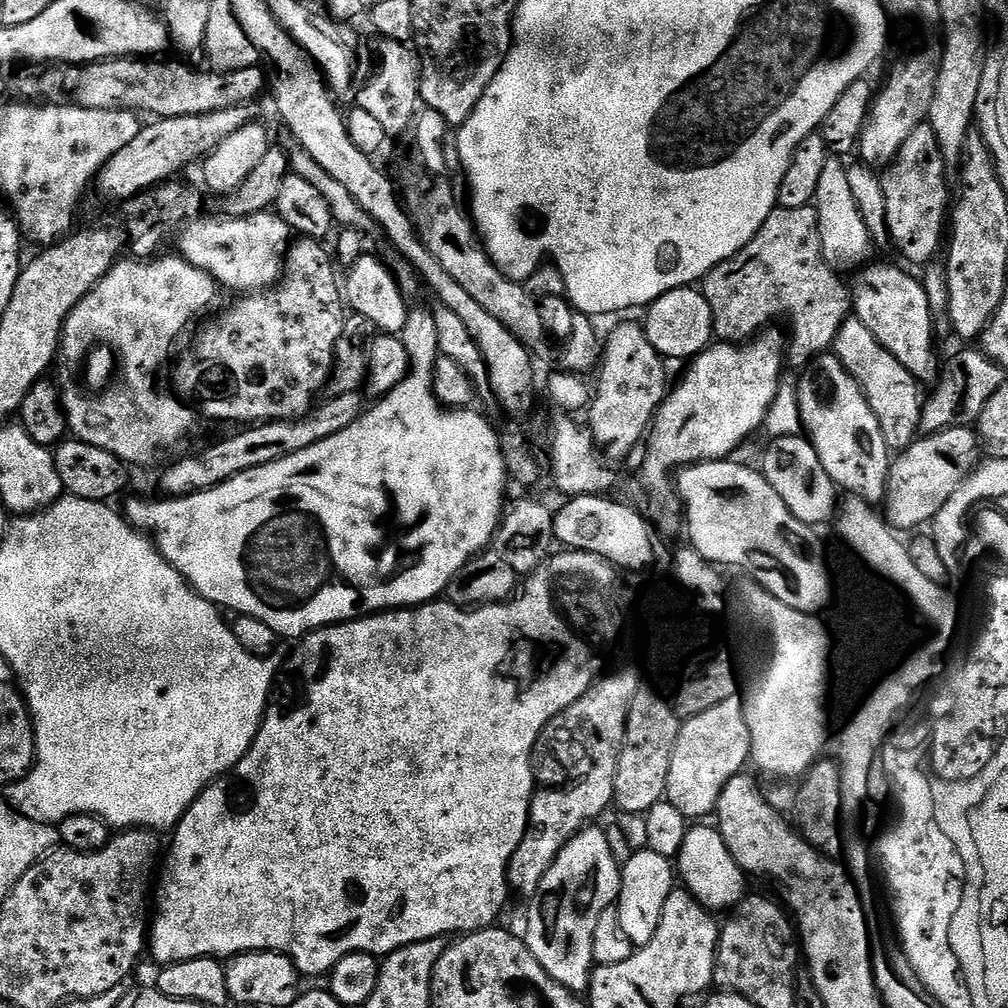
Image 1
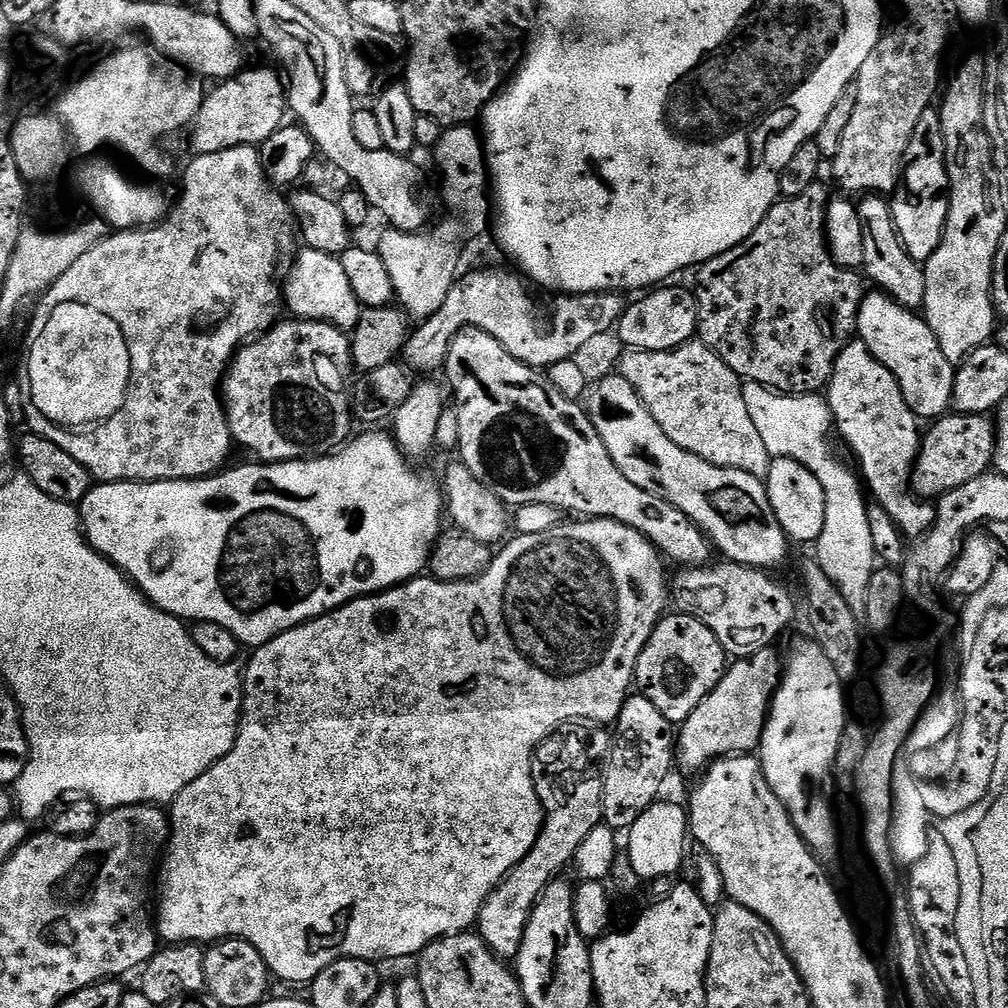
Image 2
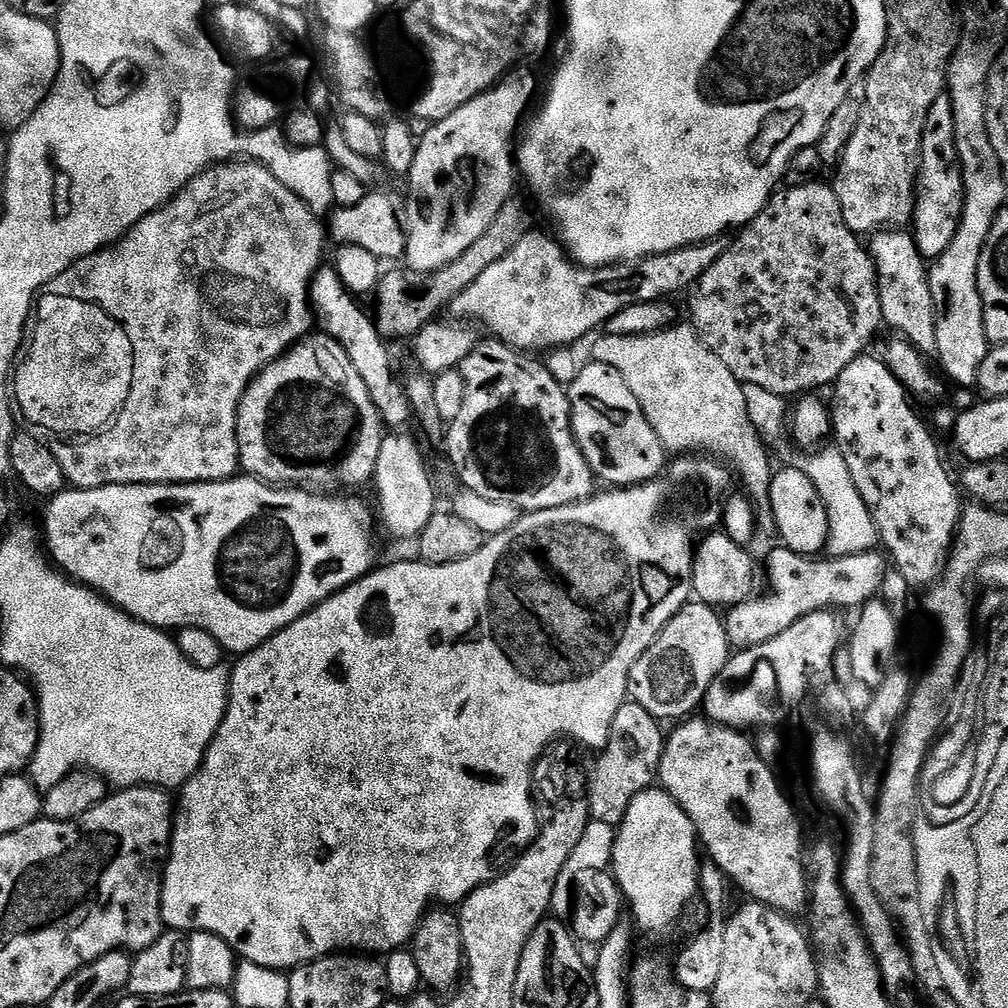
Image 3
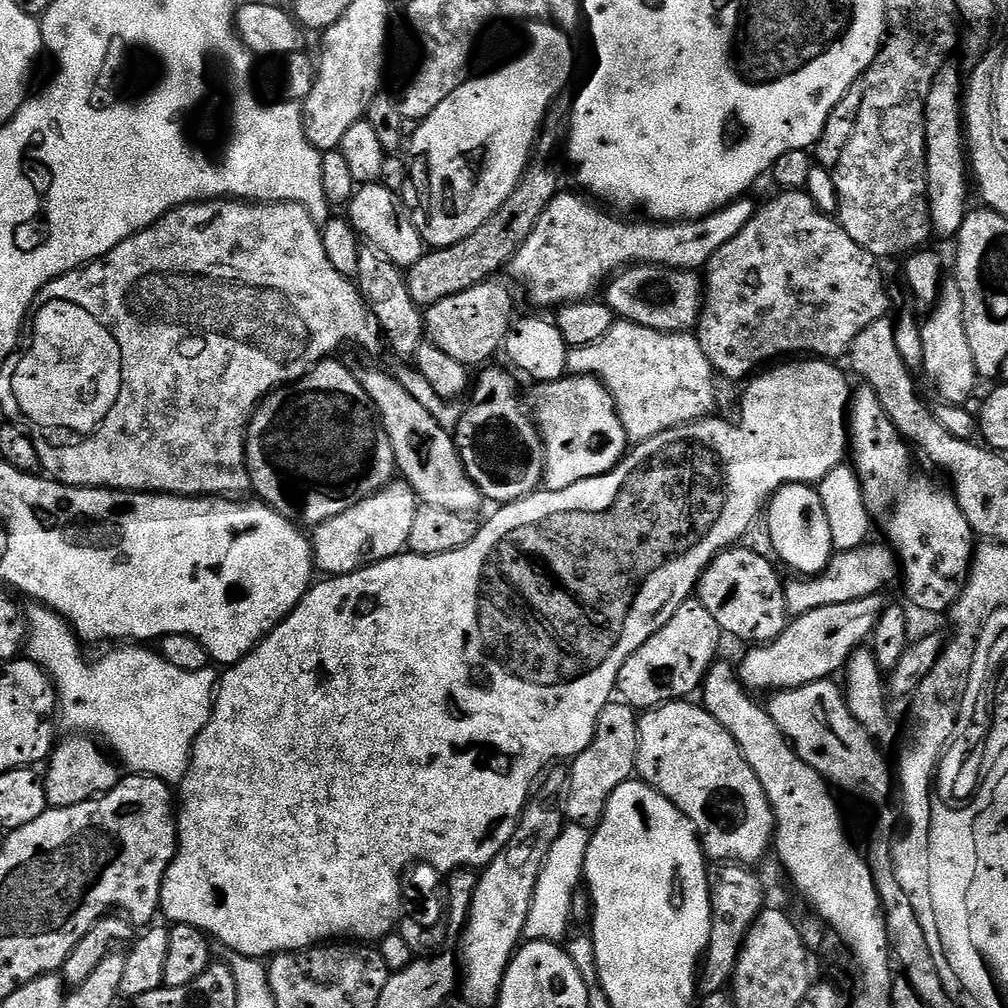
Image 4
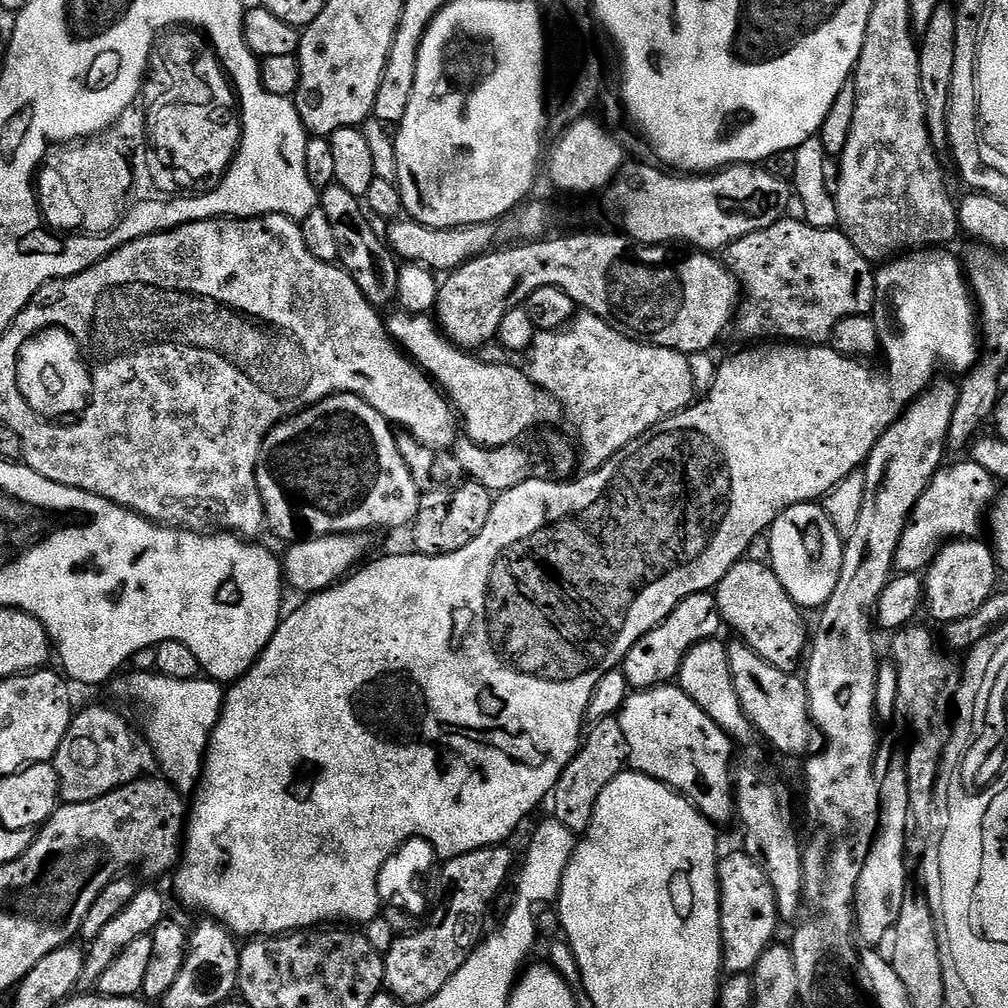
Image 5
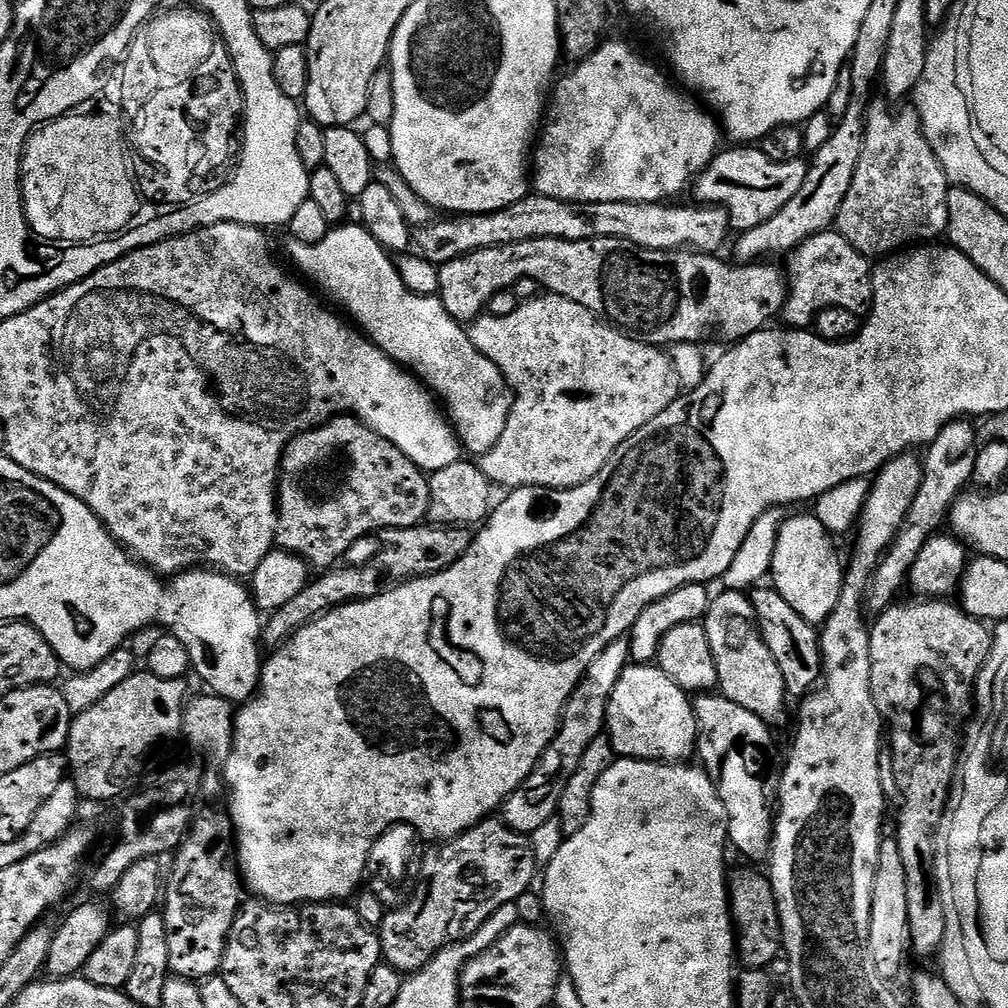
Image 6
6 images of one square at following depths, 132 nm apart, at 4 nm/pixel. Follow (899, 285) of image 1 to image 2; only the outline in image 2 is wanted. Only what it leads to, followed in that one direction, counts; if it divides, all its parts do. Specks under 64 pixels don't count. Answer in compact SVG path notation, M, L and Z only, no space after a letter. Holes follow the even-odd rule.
M872 290L860 304L856 330L870 354L874 354L874 358L894 374L902 390L902 398L906 398L906 406L910 406L916 417L924 422L935 422L949 415L956 368L953 361L942 354L942 346L938 346L934 330L930 330L919 311L899 304L885 292Z

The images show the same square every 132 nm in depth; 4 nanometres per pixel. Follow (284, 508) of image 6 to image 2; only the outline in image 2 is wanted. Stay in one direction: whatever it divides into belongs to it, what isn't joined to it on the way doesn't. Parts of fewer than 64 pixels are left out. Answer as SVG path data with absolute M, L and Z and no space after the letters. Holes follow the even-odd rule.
M286 320L276 323L269 332L245 344L232 357L230 371L222 381L224 413L228 415L232 439L239 447L241 444L249 448L260 462L310 460L327 456L343 448L353 435L354 365L351 339L345 329L324 324L321 320Z

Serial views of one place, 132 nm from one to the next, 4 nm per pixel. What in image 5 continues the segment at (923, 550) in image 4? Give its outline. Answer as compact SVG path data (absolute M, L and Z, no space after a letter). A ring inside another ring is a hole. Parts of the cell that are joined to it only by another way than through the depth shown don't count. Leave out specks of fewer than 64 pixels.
M980 538L953 540L941 548L926 569L923 577L926 612L929 612L940 626L958 622L958 618L966 618L966 614L974 614L974 610L978 610L978 606L991 599L997 591L996 556L991 547L982 541Z

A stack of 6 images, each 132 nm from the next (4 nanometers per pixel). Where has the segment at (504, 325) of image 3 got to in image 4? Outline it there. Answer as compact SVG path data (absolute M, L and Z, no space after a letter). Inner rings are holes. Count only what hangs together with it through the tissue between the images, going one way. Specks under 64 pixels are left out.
M557 191L556 197L548 203L530 238L522 242L510 265L513 278L528 287L529 298L538 307L551 310L587 301L596 284L603 285L613 274L633 264L657 264L687 272L703 269L712 255L722 250L722 246L754 218L758 207L757 201L741 198L701 220L653 222L639 218L624 221L620 217L623 215L583 195L564 191Z

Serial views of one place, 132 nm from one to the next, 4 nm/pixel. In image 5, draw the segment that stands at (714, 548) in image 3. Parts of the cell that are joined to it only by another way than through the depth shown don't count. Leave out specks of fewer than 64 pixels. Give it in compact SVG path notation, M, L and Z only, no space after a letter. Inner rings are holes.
M740 559L716 585L714 595L718 602L721 621L727 627L729 624L740 635L737 637L749 648L753 648L766 662L770 662L770 666L783 672L795 673L799 664L801 667L806 656L806 649L810 644L809 633L807 631L804 633L804 620L800 617L802 609L800 605L793 602L790 594L786 594L782 582L778 582L778 578L772 573L771 567L767 563L759 564L758 561L752 559Z

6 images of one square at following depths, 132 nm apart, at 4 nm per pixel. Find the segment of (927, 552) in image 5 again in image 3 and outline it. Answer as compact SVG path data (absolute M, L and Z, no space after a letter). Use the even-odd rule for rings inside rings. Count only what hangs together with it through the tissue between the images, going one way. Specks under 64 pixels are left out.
M783 546L773 547L766 556L768 584L772 592L765 596L753 595L727 609L723 621L729 645L736 650L762 646L762 642L778 638L782 630L790 630L790 626L794 626L798 618L806 618L806 614L840 608L856 610L868 600L877 599L886 571L883 559L885 557L876 550L849 556L813 558L799 556L794 550Z

